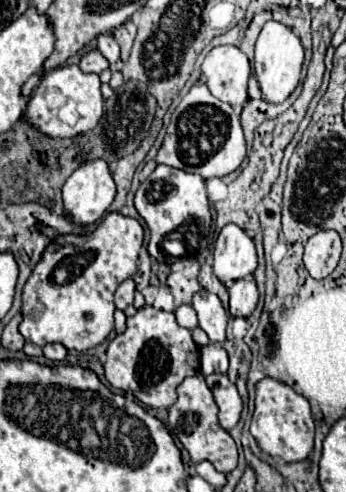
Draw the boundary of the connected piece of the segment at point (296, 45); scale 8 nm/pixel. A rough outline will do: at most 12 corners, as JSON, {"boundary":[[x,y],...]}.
{"boundary":[[278,21],[256,41],[254,75],[270,103],[300,83],[304,47]]}

